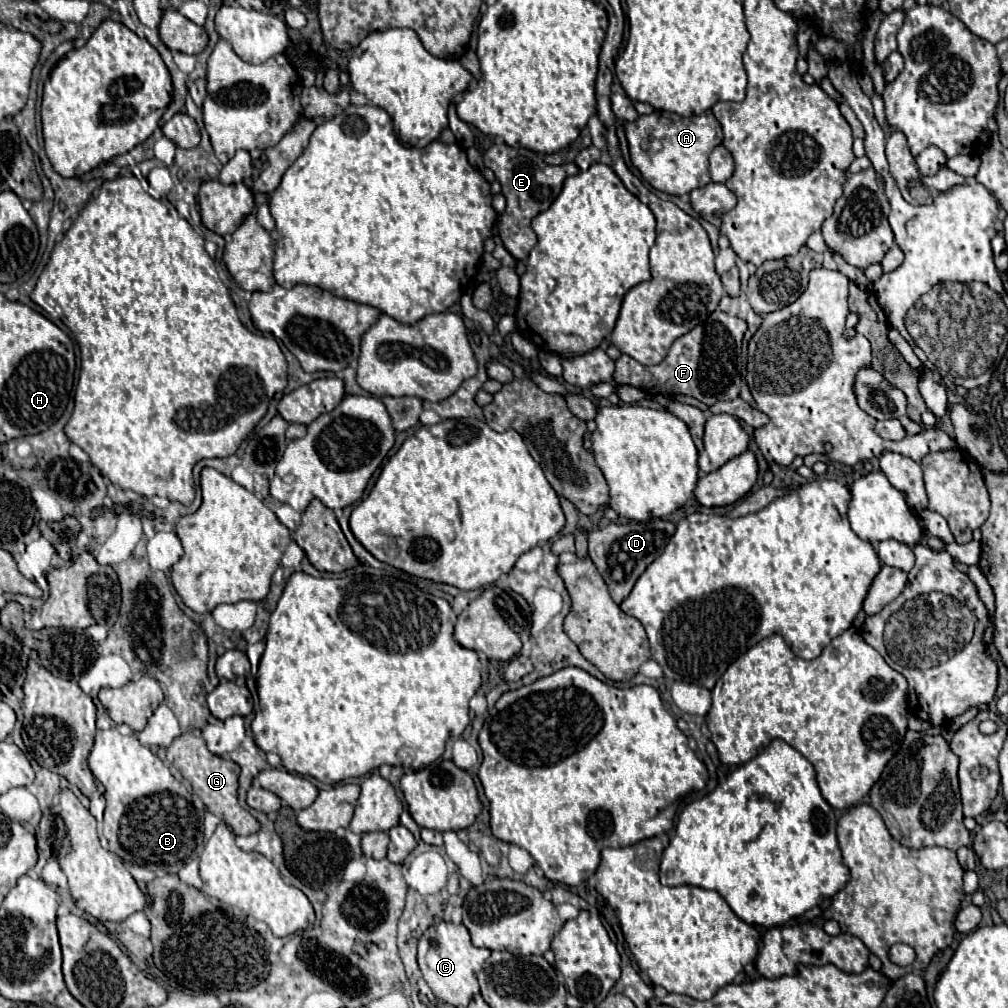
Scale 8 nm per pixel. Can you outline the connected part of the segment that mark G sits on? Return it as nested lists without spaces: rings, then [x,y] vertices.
[[[189,730],[183,732],[173,744],[171,744],[171,752],[173,752],[173,762],[177,764],[181,776],[193,784],[193,792],[203,800],[203,804],[207,806],[209,812],[213,812],[215,816],[219,816],[237,836],[245,836],[245,834],[253,834],[259,832],[259,822],[257,818],[253,818],[247,810],[243,810],[237,802],[237,778],[239,778],[239,766],[231,760],[223,760],[215,754],[211,754],[205,746],[205,740],[201,736],[201,730]]]

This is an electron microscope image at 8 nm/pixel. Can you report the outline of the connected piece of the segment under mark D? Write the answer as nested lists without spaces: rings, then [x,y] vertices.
[[[647,520],[647,522],[625,522],[617,524],[611,522],[605,528],[599,528],[589,534],[589,556],[599,568],[603,580],[609,586],[611,598],[621,604],[627,594],[631,592],[637,578],[643,574],[643,570],[659,556],[663,554],[663,546],[671,540],[671,534],[675,534],[675,524],[669,520]]]

